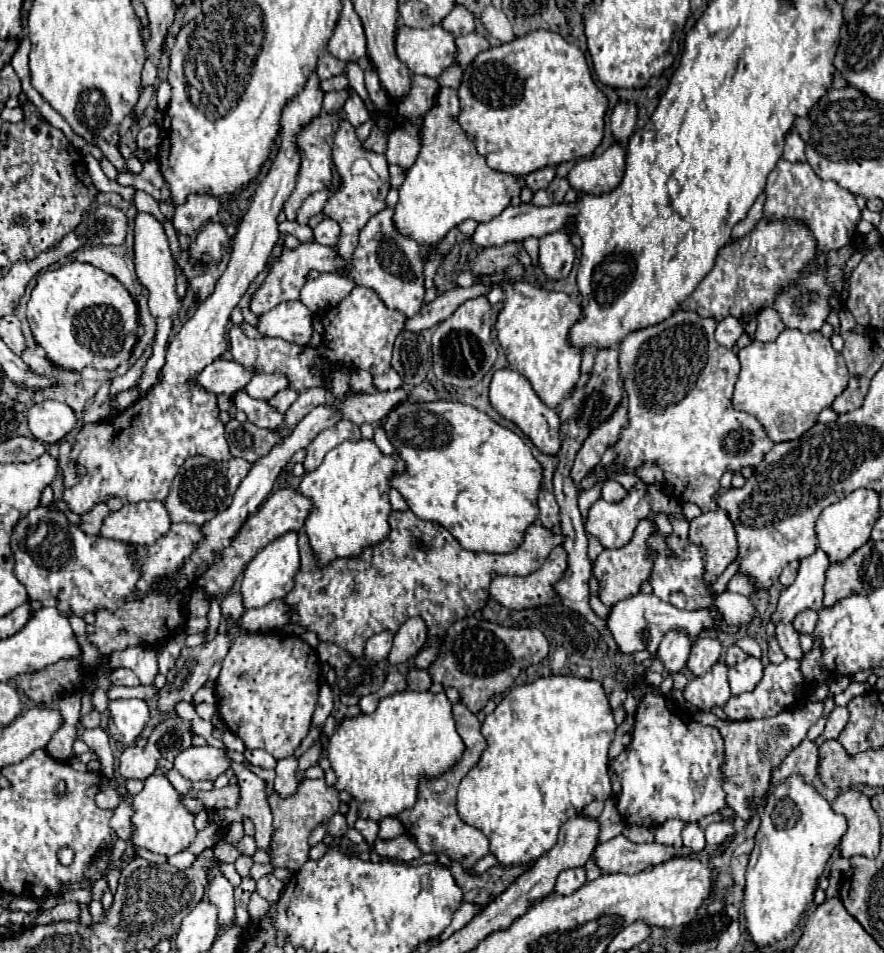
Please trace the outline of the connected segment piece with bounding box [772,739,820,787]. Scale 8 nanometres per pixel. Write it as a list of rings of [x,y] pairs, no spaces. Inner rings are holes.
[[[804,741],[796,751],[792,751],[782,763],[772,771],[772,787],[784,783],[790,775],[802,775],[806,783],[812,783],[816,777],[818,767],[818,747],[814,741]]]

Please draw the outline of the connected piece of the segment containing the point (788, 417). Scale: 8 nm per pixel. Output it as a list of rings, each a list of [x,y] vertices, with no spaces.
[[[784,329],[776,341],[752,341],[738,351],[740,375],[732,393],[732,407],[752,413],[774,443],[800,439],[816,421],[818,413],[848,385],[848,369],[830,339],[816,333]]]

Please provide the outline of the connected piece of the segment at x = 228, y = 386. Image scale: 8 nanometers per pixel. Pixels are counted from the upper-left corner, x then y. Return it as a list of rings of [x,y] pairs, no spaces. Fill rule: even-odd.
[[[216,359],[210,365],[206,365],[200,373],[196,373],[194,385],[214,395],[220,395],[220,393],[234,395],[240,387],[244,387],[244,383],[248,383],[248,379],[252,379],[252,375],[254,375],[252,371],[248,371],[246,367],[240,367],[234,361]]]

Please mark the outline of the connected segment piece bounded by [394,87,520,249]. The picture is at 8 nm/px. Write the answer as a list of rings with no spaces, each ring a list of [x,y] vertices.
[[[442,87],[436,107],[424,115],[424,139],[418,159],[406,171],[406,179],[398,189],[400,199],[394,209],[394,227],[428,249],[436,247],[452,227],[466,219],[478,223],[494,219],[510,205],[512,197],[520,195],[518,177],[490,169],[486,159],[478,155],[476,145],[458,125],[458,113],[458,93]]]

